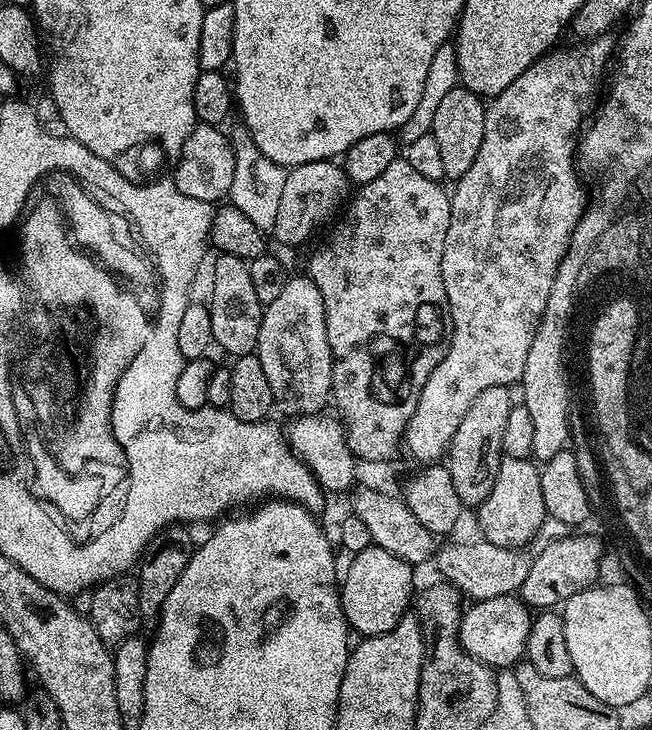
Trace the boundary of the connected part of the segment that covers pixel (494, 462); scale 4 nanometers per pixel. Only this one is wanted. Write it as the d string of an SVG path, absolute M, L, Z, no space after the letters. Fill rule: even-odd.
M509 385L490 386L490 390L482 390L474 402L462 414L462 422L458 422L458 430L454 430L454 438L448 443L446 466L450 470L450 478L454 478L454 491L458 493L461 505L465 509L479 509L480 503L494 490L494 478L498 478L498 470L504 447L502 433L506 426L506 418L514 407L514 400Z

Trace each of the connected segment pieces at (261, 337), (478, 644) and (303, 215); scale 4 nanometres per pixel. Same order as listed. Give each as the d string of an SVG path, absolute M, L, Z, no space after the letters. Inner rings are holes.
M293 275L286 286L282 286L278 298L264 305L254 355L262 362L262 371L270 381L272 398L277 405L285 404L293 408L296 414L316 414L323 409L320 407L324 403L329 403L332 394L332 355L330 342L326 338L326 314L322 306L322 294L318 294L318 286L314 286L307 275Z
M516 594L469 603L460 618L460 645L492 670L511 669L525 659L533 615L533 609Z
M331 160L306 162L287 173L282 198L279 199L278 216L270 231L273 237L276 236L278 243L306 243L324 223L327 225L341 211L342 205L350 196L350 181L347 171L338 165L339 163Z

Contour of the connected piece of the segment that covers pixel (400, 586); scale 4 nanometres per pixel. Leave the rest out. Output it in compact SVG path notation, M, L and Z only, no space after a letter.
M378 547L367 548L351 557L348 569L343 569L339 581L340 605L344 618L353 633L360 632L361 637L386 634L398 626L398 622L409 611L414 600L412 592L413 565L402 558L390 554L390 550Z

